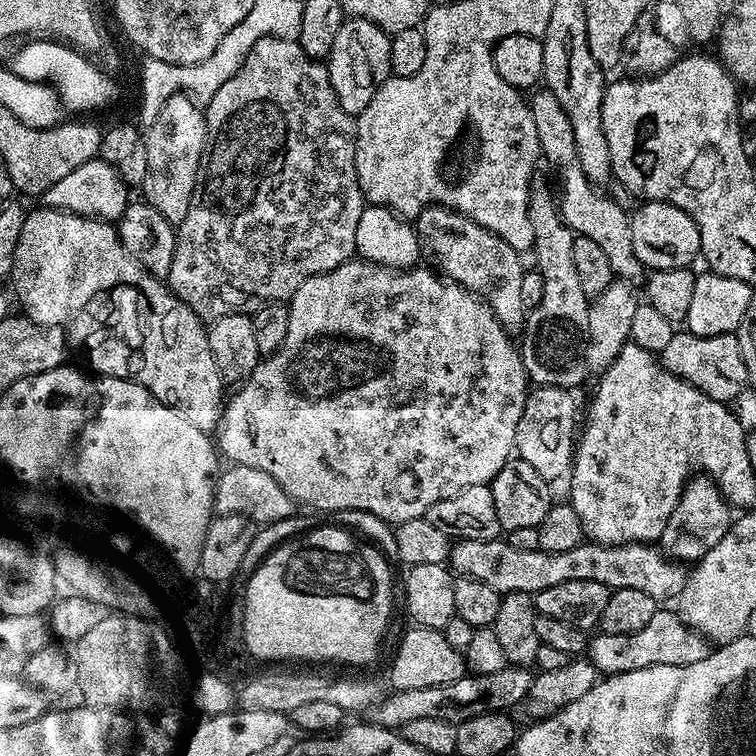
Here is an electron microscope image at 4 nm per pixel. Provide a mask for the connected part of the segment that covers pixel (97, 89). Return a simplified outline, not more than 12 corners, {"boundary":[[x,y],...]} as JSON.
{"boundary":[[31,41],[10,58],[29,81],[48,81],[67,111],[106,107],[115,80],[85,53]]}

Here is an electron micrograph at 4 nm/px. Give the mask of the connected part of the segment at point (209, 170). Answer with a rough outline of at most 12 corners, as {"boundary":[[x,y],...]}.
{"boundary":[[267,36],[166,283],[211,322],[356,256],[356,122]]}

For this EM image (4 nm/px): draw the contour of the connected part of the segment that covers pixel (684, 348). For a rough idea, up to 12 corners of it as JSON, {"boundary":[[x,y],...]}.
{"boundary":[[676,330],[658,359],[715,400],[748,388],[734,334]]}

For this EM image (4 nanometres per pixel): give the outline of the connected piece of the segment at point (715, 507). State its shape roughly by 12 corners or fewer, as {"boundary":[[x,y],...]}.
{"boundary":[[693,475],[662,530],[669,560],[695,565],[730,530],[715,480]]}

